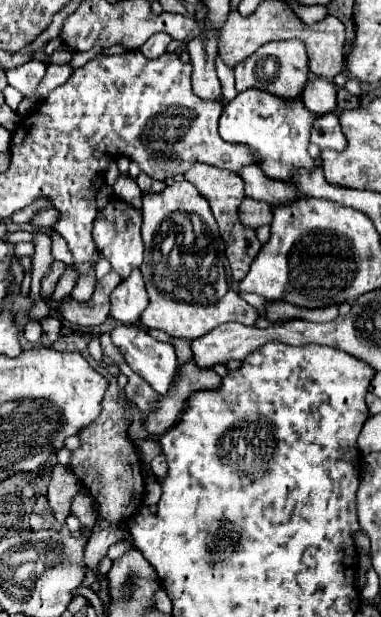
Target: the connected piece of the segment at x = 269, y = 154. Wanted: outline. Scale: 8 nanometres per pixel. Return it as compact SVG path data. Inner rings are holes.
M246 90L224 106L224 112L220 116L220 138L230 144L246 146L266 178L294 184L296 168L314 170L316 166L316 162L308 154L308 138L314 118L316 116L310 114L310 110L302 108L300 98L296 98L294 102L282 102L280 98L274 98L272 94L266 94L262 90Z

